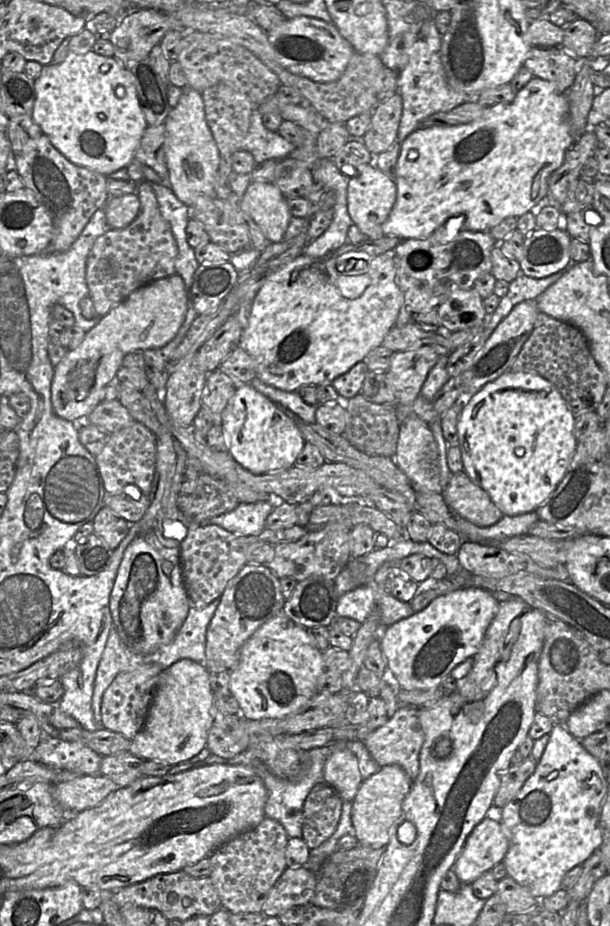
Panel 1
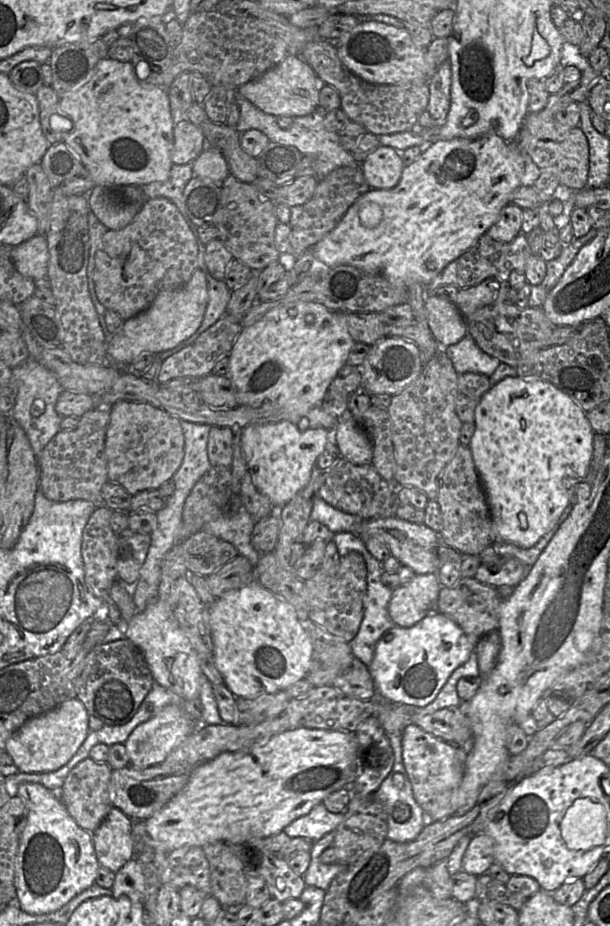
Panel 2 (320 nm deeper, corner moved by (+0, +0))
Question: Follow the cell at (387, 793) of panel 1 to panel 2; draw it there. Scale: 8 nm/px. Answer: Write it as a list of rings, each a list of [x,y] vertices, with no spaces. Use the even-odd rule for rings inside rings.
[[[439,611],[428,613],[411,627],[394,625],[378,640],[368,666],[375,692],[394,703],[426,706],[453,671],[469,659],[476,644],[453,619]]]

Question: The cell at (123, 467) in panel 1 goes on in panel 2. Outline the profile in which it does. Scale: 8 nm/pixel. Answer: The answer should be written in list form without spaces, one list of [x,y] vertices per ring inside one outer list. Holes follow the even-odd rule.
[[[122,400],[110,407],[105,437],[108,480],[123,486],[131,495],[145,489],[158,489],[171,479],[184,457],[184,434],[180,419],[150,403]]]

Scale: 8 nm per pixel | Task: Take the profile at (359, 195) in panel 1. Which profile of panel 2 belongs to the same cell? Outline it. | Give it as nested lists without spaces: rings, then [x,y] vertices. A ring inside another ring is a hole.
[[[379,145],[363,161],[361,169],[371,189],[387,190],[399,183],[404,165],[397,150]]]

